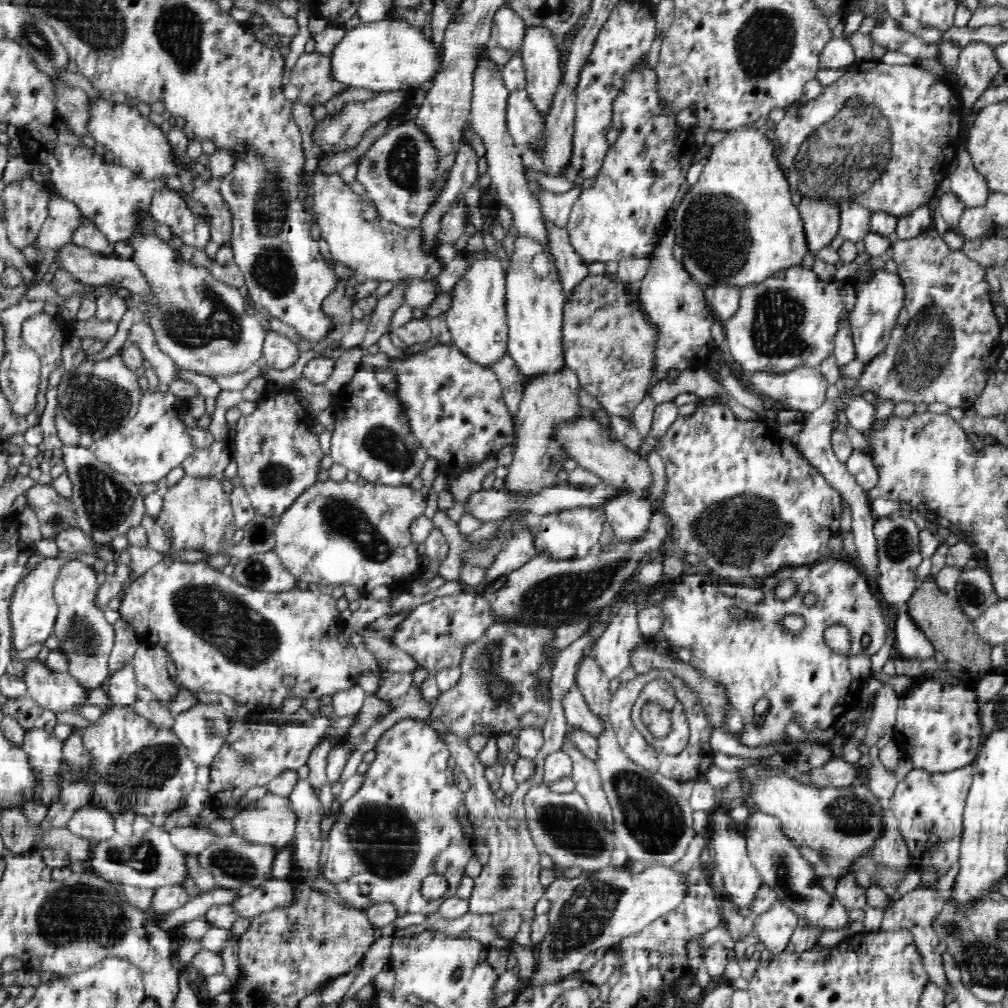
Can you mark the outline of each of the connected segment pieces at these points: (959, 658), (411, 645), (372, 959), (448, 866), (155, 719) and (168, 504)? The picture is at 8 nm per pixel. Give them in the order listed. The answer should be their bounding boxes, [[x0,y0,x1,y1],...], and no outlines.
[[908,574,994,671],[389,593,498,675],[342,936,393,1002],[319,718,475,916],[133,685,175,728],[157,475,237,554]]

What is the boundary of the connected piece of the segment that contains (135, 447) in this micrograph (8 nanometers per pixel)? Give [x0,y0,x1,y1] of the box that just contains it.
[89,376,195,485]

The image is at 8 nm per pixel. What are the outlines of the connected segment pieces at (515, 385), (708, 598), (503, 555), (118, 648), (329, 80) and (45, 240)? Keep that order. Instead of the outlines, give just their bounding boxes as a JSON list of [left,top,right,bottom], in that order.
[[490,352,522,417],[661,557,887,748],[486,528,537,582],[108,618,142,672],[290,51,347,107],[33,195,84,251]]

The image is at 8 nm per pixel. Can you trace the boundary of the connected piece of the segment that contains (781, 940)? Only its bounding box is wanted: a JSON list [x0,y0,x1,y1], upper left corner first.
[752,900,799,955]

